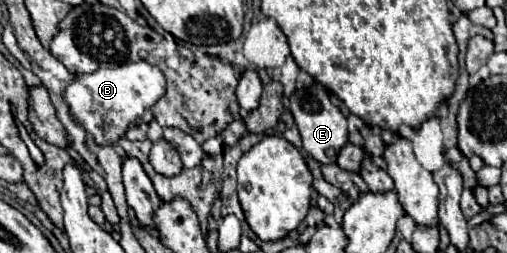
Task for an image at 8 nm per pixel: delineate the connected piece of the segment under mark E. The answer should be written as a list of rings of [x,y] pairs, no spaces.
[[[312,85],[296,89],[288,99],[290,99],[290,111],[294,115],[296,127],[302,137],[304,151],[318,163],[334,163],[340,149],[348,143],[348,127],[346,127],[346,117],[340,113],[338,107],[332,105],[328,91],[320,85]]]

